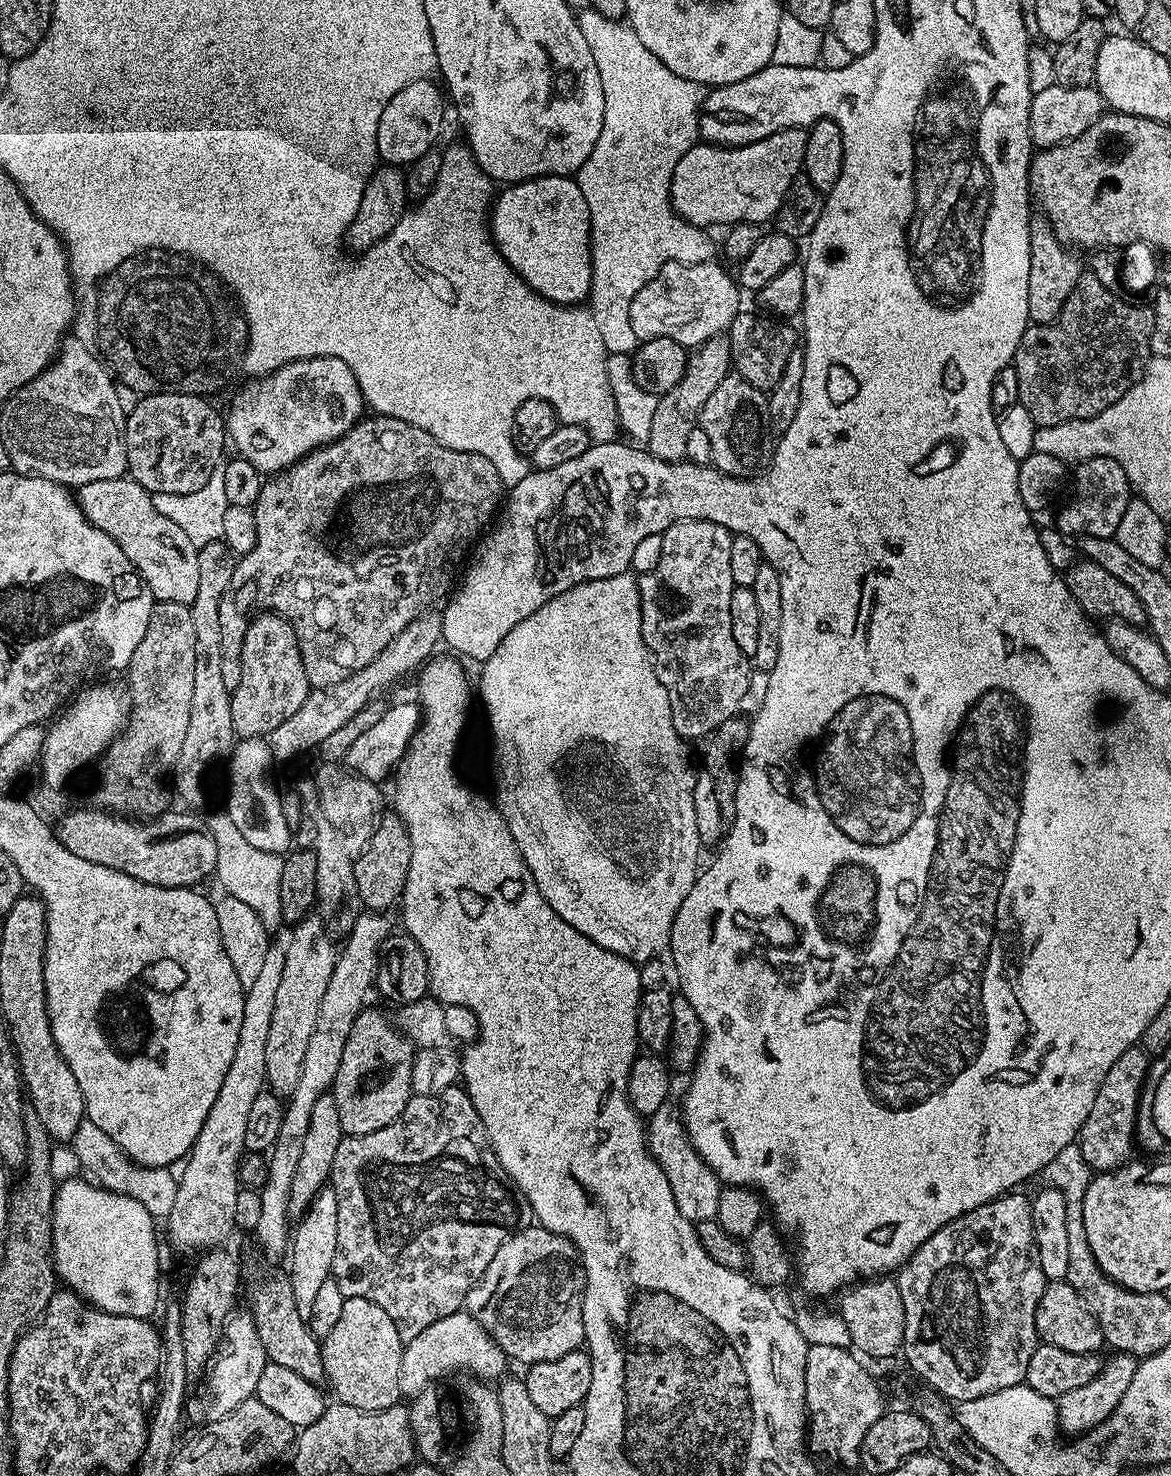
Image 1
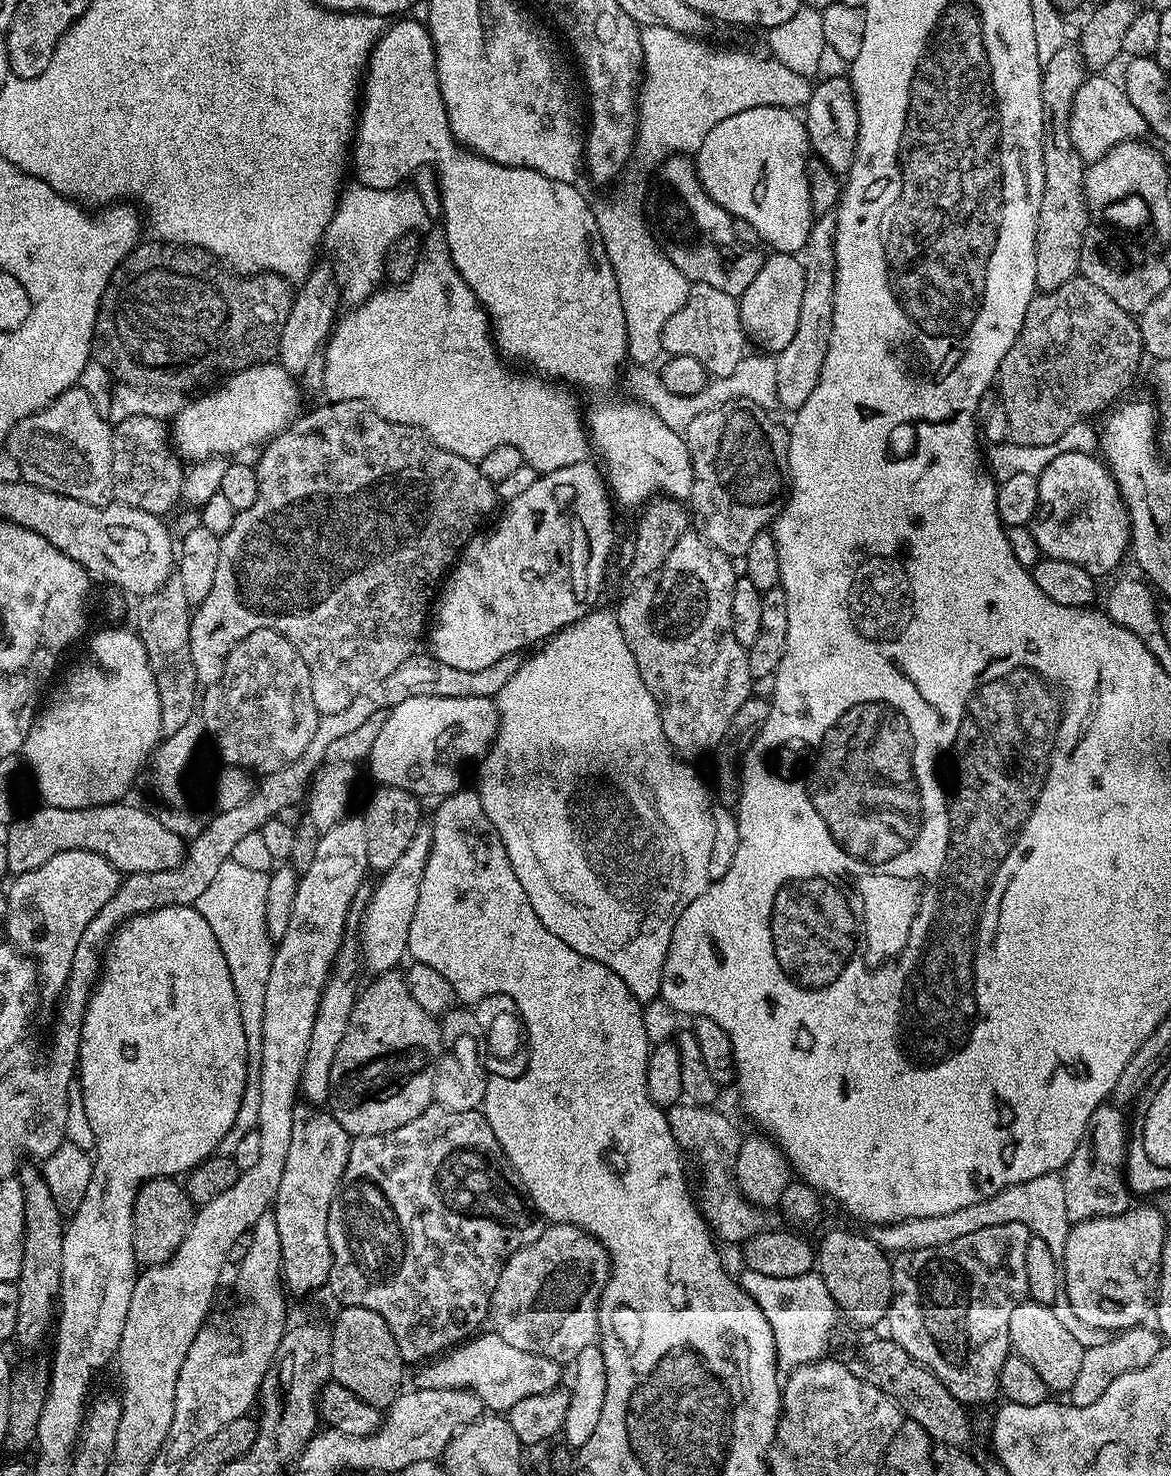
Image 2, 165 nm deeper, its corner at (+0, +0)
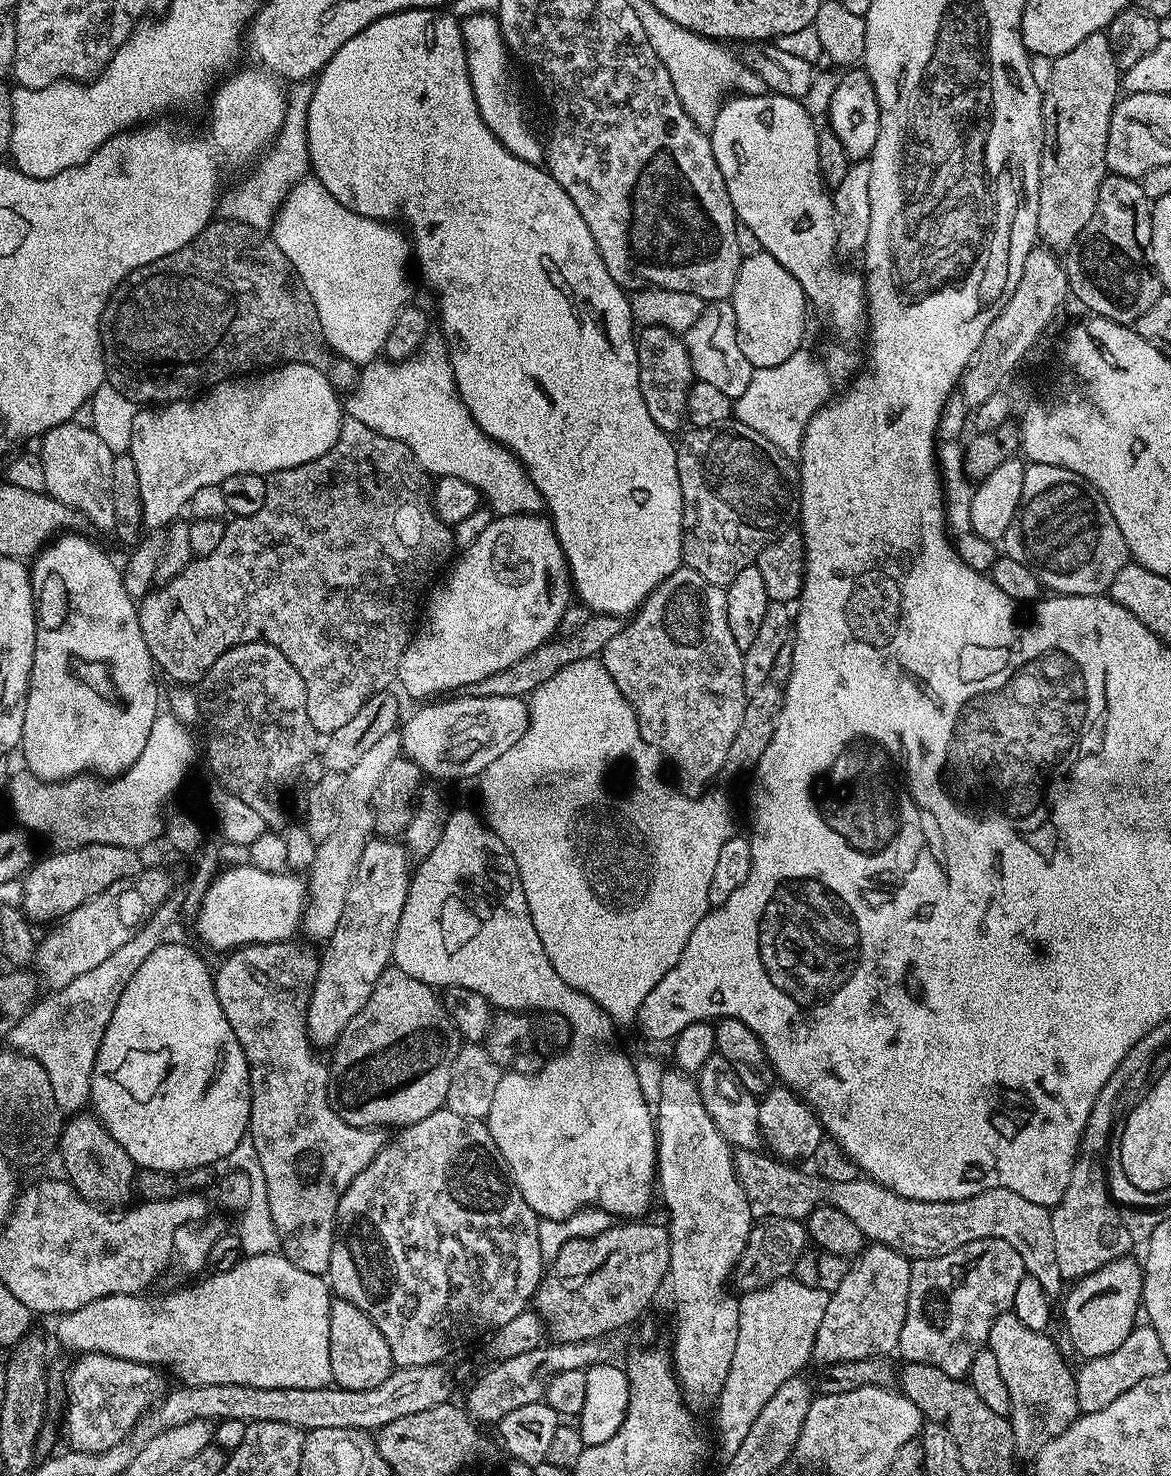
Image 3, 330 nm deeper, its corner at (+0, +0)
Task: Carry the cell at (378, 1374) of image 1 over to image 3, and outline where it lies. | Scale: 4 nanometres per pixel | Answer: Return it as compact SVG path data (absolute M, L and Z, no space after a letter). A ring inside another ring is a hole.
M339 1298L333 1299L330 1306L330 1370L335 1387L346 1390L374 1390L374 1386L382 1386L382 1382L386 1382L386 1378L390 1378L394 1371L390 1346L386 1346L382 1330L378 1330L378 1326L374 1326L372 1319L358 1310L354 1302Z

